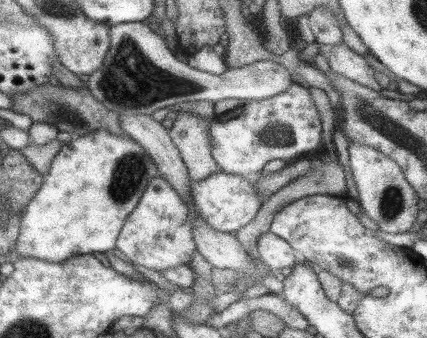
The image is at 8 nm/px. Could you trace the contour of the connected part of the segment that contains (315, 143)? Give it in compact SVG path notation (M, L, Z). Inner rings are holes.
M293 83L285 92L281 92L263 100L245 101L242 106L214 118L210 126L210 151L215 162L225 174L235 174L254 179L262 172L262 168L273 159L288 161L297 156L313 156L316 159L325 153L321 148L322 123L315 102L309 89Z

